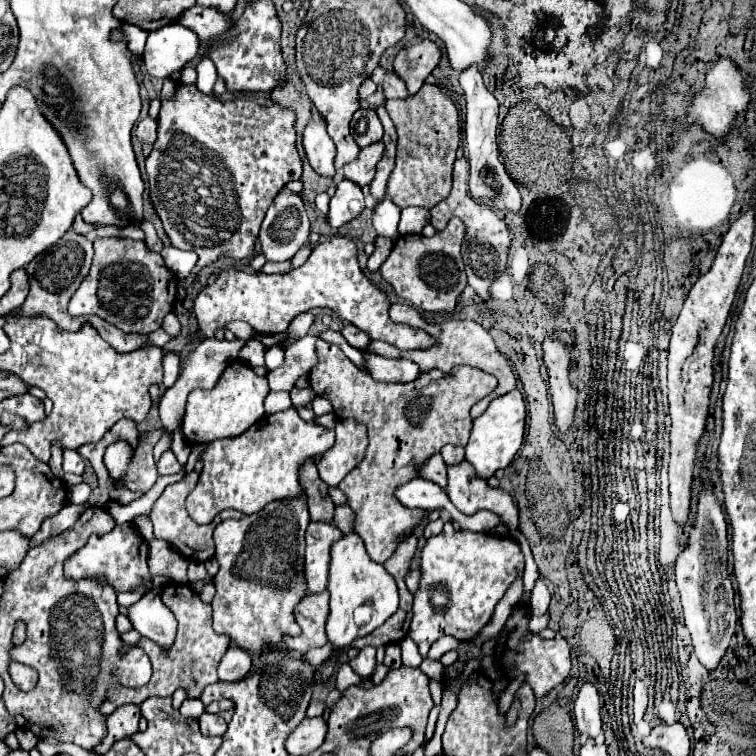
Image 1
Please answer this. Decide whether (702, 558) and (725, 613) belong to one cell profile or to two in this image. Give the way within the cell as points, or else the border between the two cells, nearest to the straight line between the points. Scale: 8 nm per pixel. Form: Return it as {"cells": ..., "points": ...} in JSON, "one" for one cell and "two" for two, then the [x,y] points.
{"cells":"one","points":[[706,577],[714,614]]}

